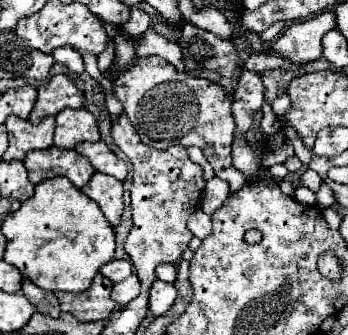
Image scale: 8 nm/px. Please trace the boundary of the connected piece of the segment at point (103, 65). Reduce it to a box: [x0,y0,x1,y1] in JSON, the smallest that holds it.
[98,40,114,72]

